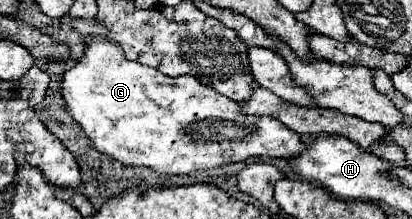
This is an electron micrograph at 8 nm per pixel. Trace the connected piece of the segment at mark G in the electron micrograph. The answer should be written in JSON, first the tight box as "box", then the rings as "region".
{"box":[62,35,304,175],"region":[[[90,35],[88,43],[84,45],[82,57],[74,63],[72,69],[64,71],[62,95],[68,113],[76,123],[80,123],[94,147],[100,153],[118,159],[126,167],[148,167],[166,175],[182,175],[220,167],[232,161],[244,161],[248,157],[288,159],[304,147],[300,137],[280,121],[272,117],[254,117],[240,113],[238,103],[216,93],[212,87],[202,85],[192,75],[168,77],[154,67],[130,61],[124,57],[122,47],[116,41],[110,41],[102,35]]]}

